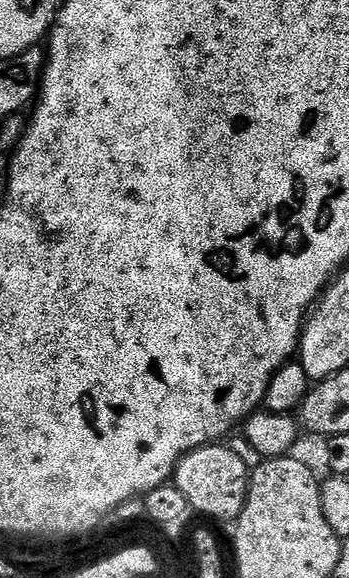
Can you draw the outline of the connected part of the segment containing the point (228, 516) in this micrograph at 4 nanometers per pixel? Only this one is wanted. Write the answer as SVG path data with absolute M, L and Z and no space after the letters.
M216 442L208 444L206 448L188 452L175 468L173 483L181 490L181 494L185 494L185 498L189 498L196 513L204 512L207 516L216 516L219 520L231 522L247 507L249 470L241 462L234 447L222 448L223 446Z

